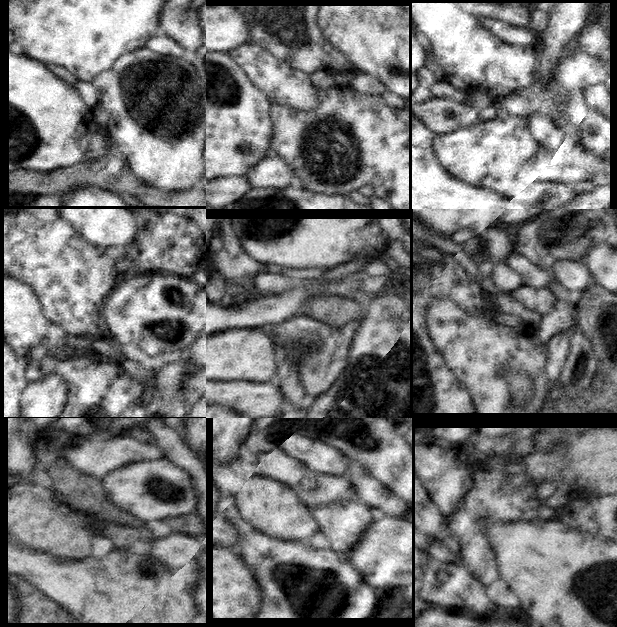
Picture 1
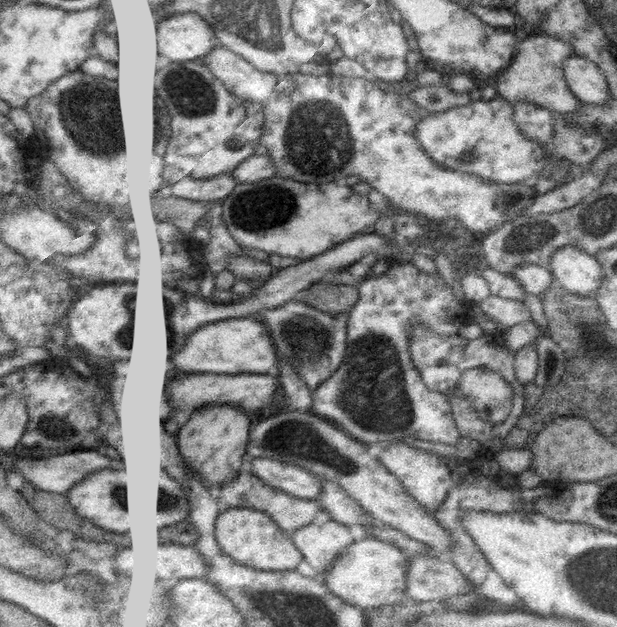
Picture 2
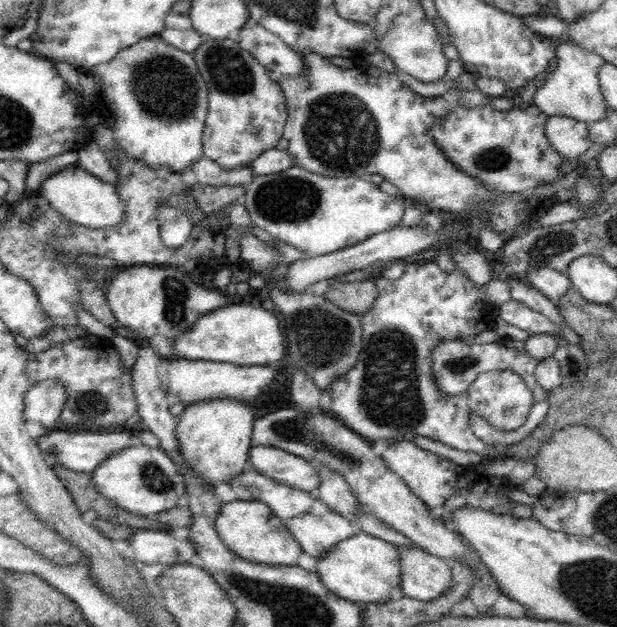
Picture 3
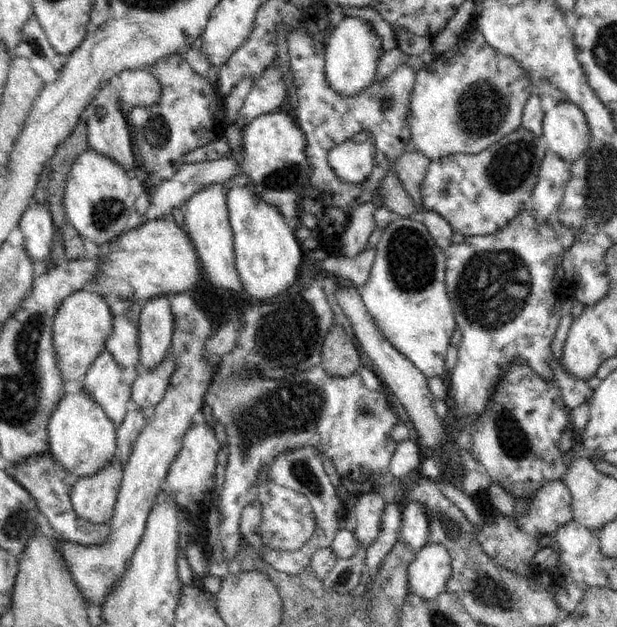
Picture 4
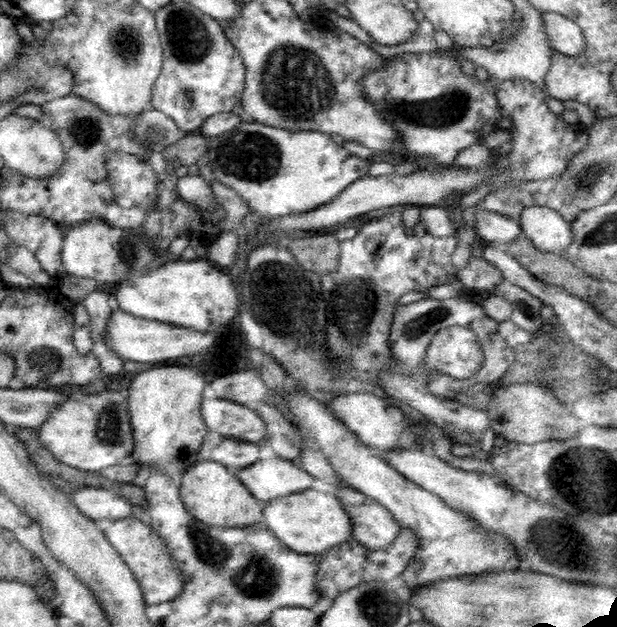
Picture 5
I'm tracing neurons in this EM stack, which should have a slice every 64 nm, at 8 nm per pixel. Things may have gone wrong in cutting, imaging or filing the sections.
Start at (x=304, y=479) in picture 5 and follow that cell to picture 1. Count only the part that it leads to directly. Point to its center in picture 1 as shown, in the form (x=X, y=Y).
(x=344, y=523)

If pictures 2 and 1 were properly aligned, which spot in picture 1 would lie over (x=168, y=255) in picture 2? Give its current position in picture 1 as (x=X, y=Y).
(x=186, y=248)

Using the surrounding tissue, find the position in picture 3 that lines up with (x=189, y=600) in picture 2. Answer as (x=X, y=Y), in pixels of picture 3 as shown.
(x=188, y=586)

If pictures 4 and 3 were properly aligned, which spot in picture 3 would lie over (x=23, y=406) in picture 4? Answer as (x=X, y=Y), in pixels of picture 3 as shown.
(x=310, y=614)

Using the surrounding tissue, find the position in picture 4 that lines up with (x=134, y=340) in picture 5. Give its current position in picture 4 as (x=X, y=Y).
(x=202, y=207)

